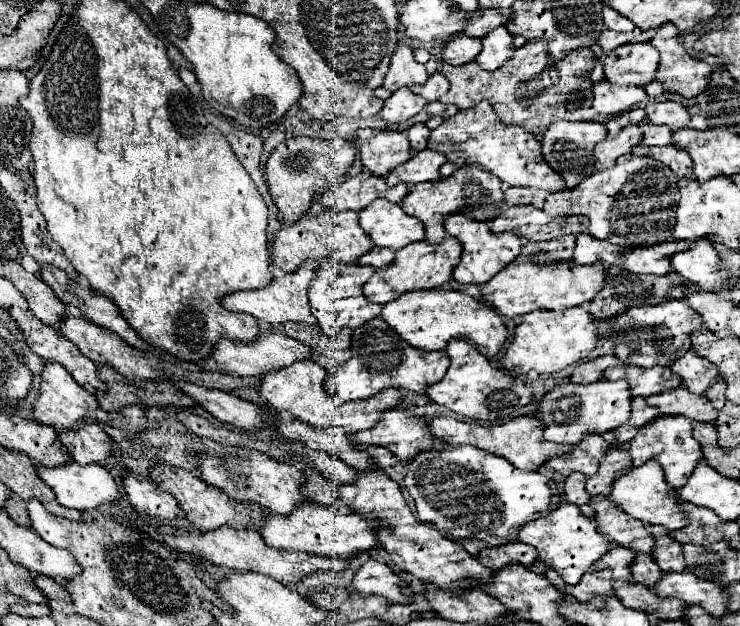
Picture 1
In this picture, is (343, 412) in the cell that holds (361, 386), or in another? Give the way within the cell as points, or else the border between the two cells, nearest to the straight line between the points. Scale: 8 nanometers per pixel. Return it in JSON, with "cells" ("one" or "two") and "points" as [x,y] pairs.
{"cells":"two","points":[[349,402],[357,401]]}

